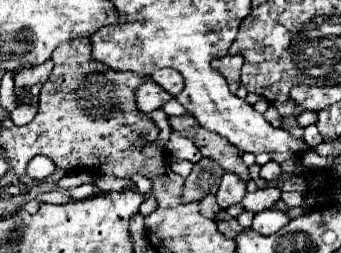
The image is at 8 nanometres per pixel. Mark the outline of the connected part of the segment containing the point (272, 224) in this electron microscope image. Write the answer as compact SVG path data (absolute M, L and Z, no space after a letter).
M271 208L271 210L263 210L263 212L255 214L251 228L253 228L255 232L263 234L263 236L269 236L269 234L281 230L287 222L289 222L289 218L287 218L285 212Z

